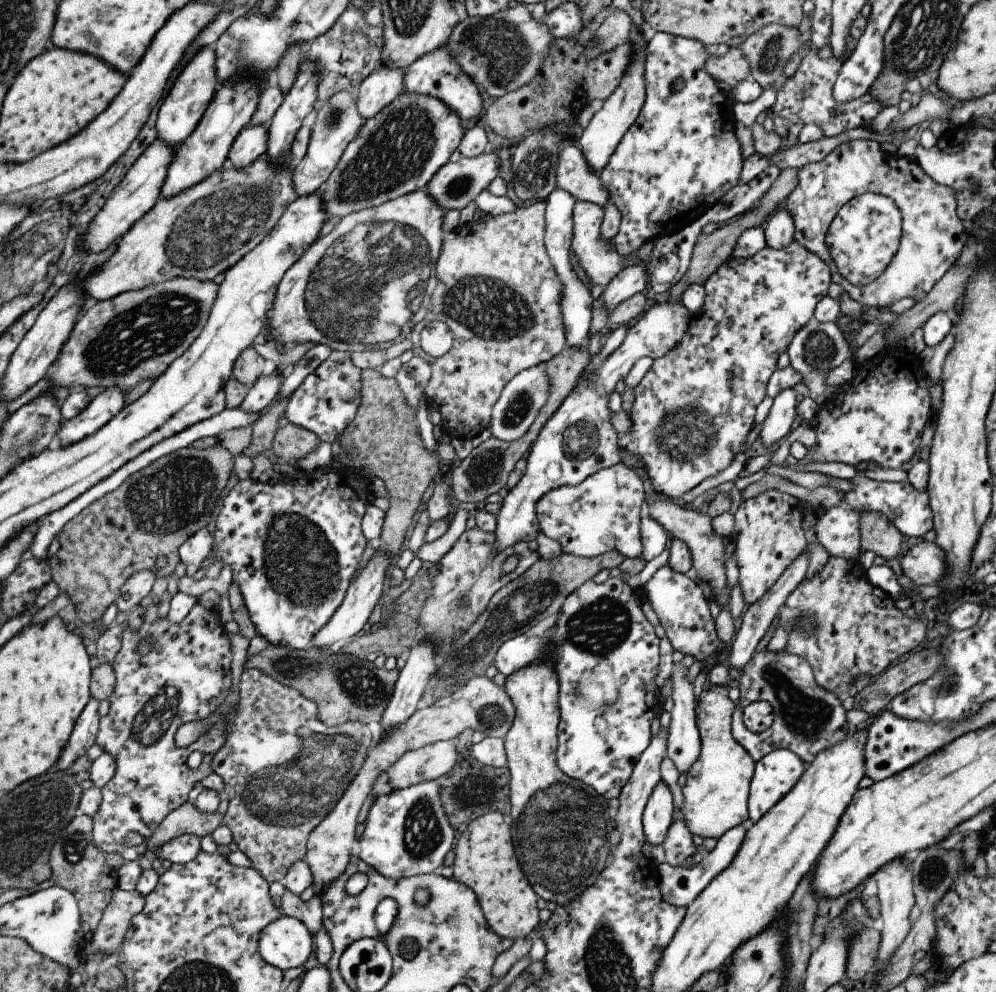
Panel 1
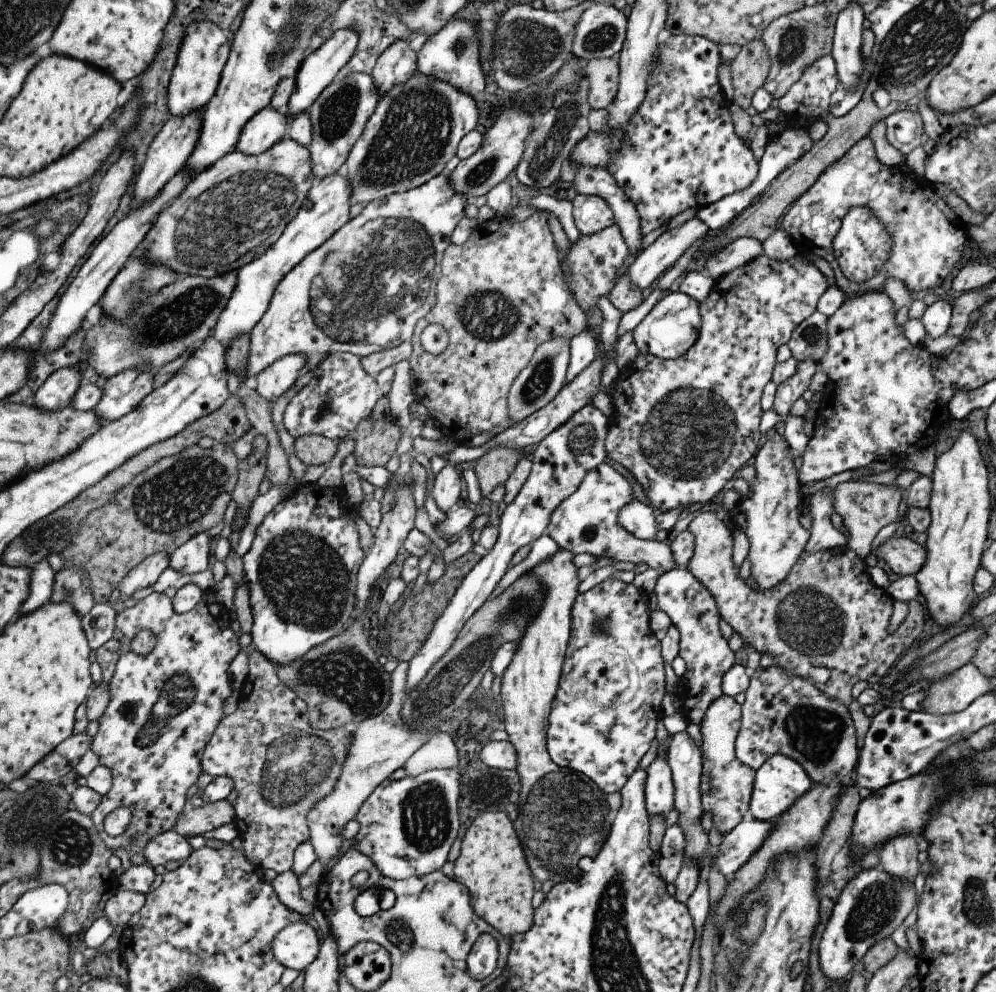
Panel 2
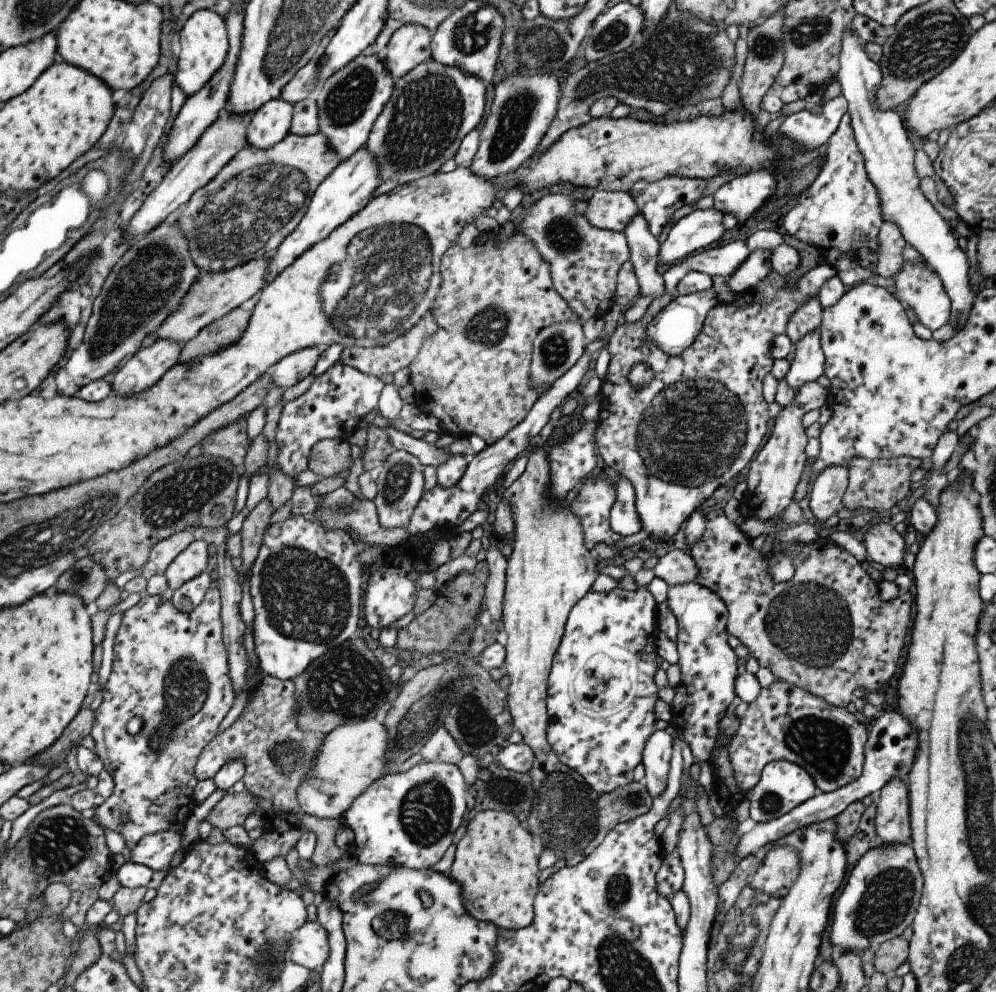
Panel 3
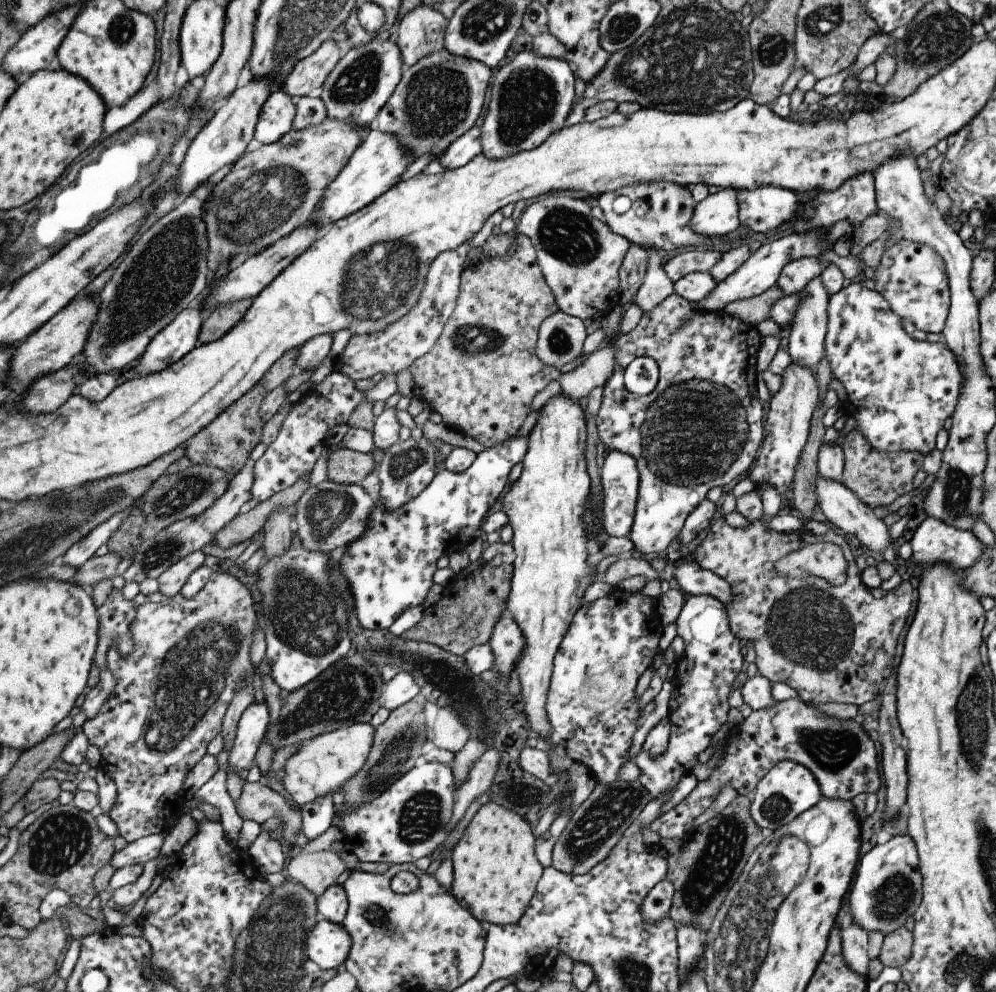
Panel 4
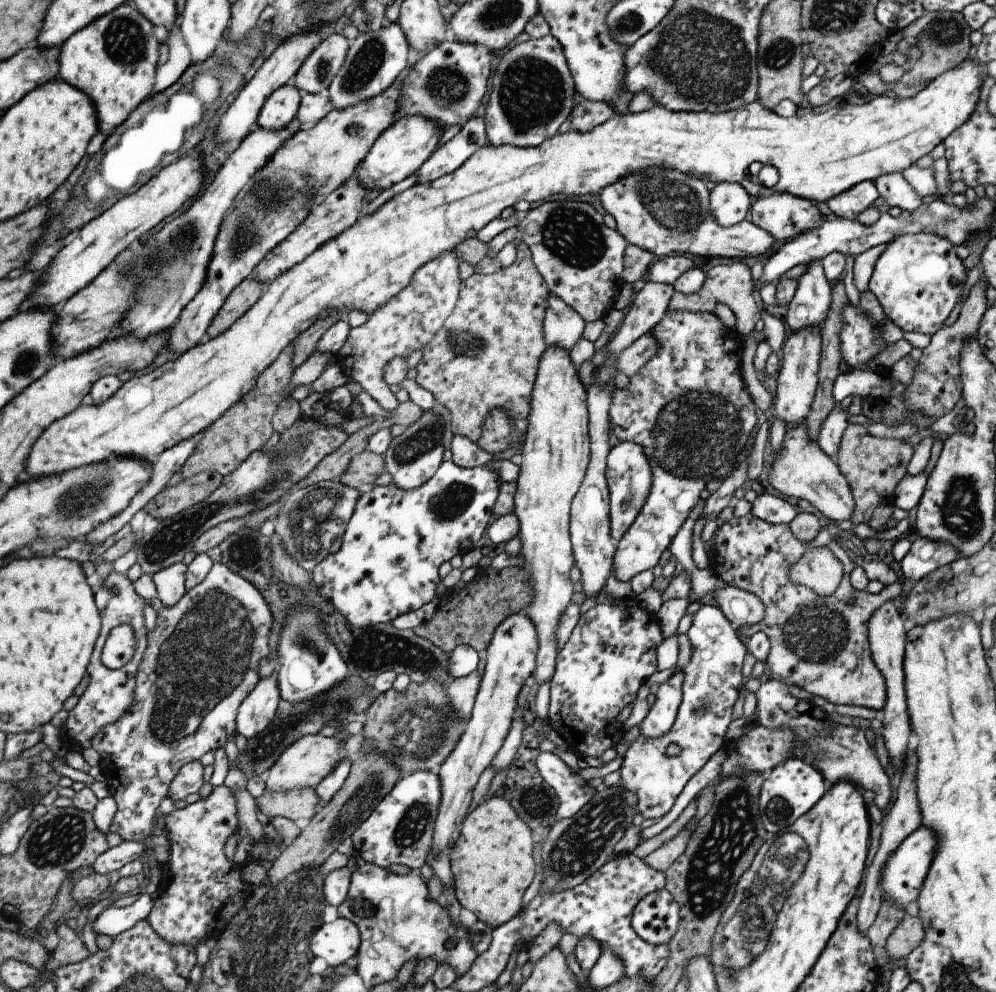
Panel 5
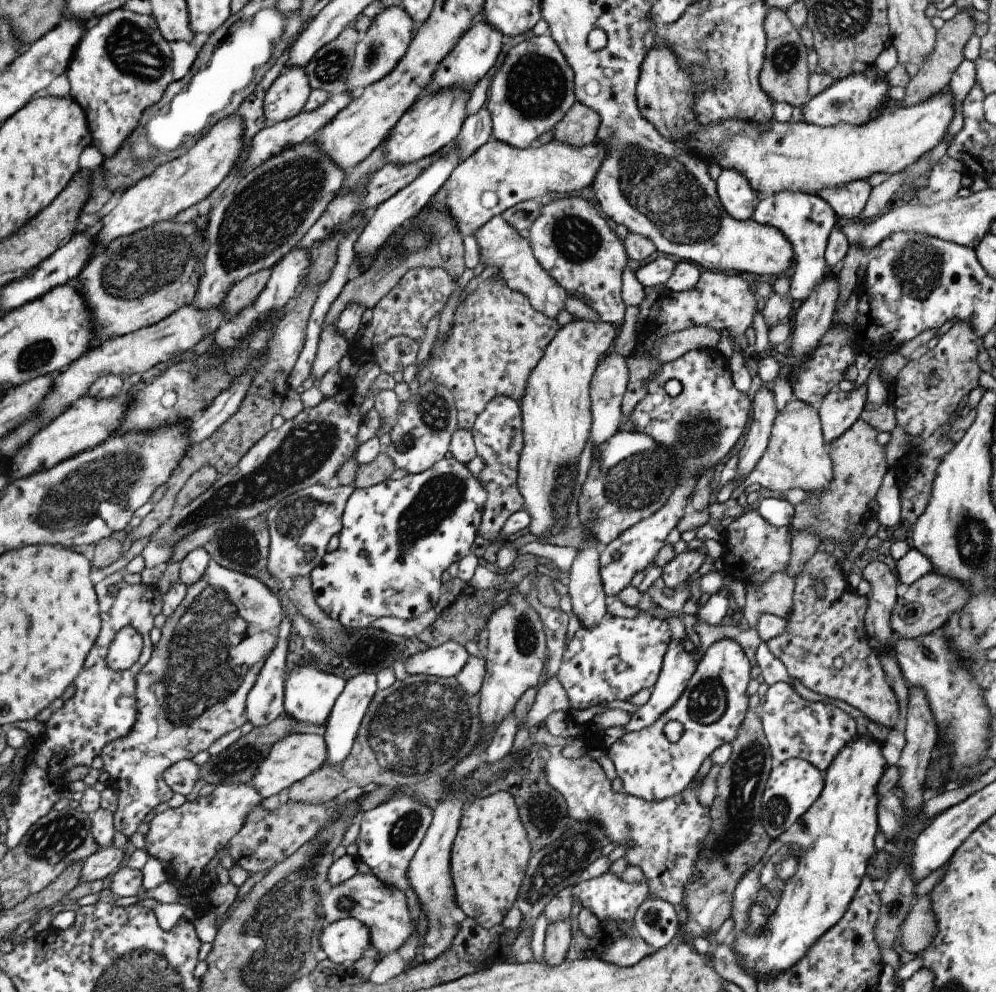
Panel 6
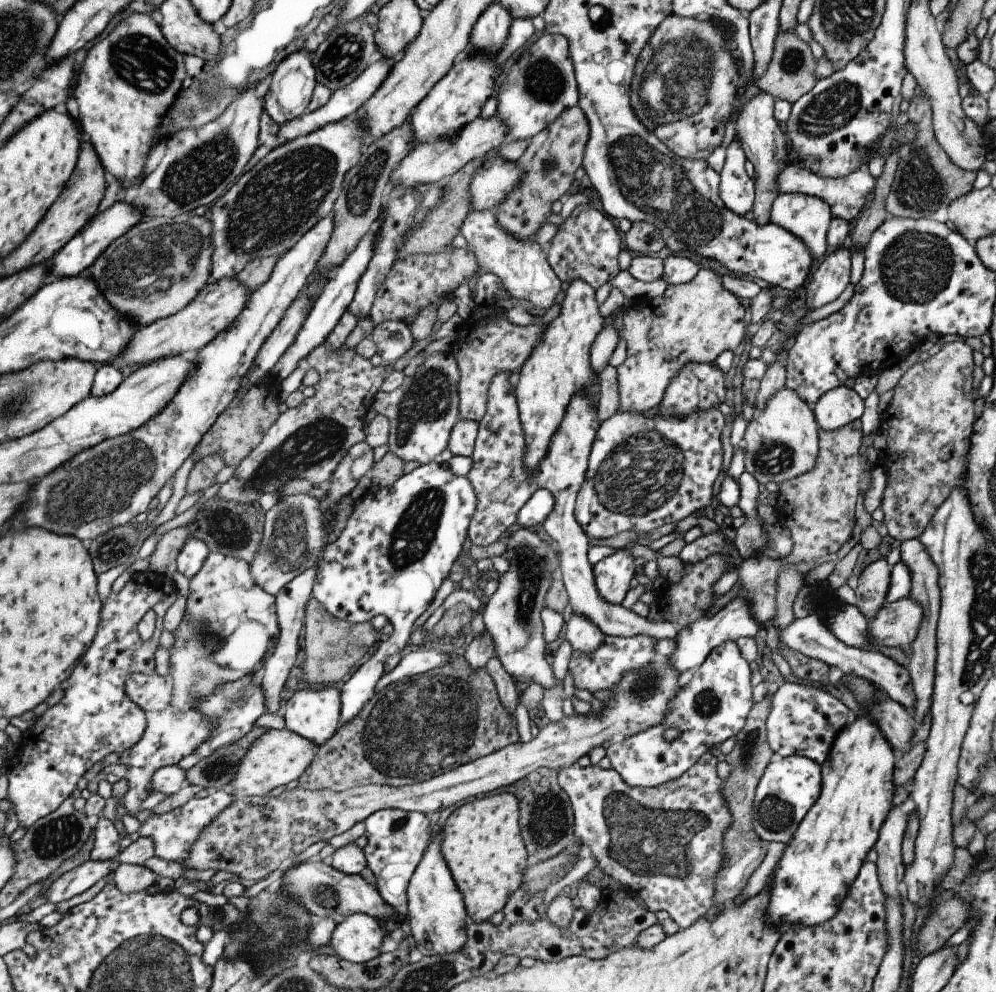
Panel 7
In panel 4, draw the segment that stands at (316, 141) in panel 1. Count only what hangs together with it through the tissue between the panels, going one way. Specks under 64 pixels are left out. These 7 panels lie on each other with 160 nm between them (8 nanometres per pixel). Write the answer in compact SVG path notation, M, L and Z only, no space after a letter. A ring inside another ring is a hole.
M373 37L365 44L351 47L331 70L331 75L320 86L326 116L338 121L349 121L359 126L373 127L373 120L389 98L403 69L396 41Z

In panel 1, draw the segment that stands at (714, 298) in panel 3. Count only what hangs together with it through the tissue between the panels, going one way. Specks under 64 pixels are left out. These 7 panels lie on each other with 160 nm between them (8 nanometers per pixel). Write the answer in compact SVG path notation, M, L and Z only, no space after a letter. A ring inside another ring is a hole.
M665 299L663 302L657 302L657 304L649 304L643 314L627 328L621 344L605 359L605 362L593 374L590 374L589 378L577 382L573 390L563 399L559 408L549 417L549 420L545 422L537 433L528 450L525 470L519 482L511 490L508 490L502 498L501 507L496 515L496 527L493 532L493 551L498 553L517 543L528 543L534 540L540 532L538 520L536 519L536 504L545 493L563 485L568 487L578 485L595 471L612 467L620 462L617 454L618 446L616 445L619 434L615 432L612 425L608 422L610 409L608 408L606 394L614 390L615 383L625 378L629 368L639 358L647 356L647 358L652 358L654 361L656 358L665 356L686 333L690 314L680 301Z

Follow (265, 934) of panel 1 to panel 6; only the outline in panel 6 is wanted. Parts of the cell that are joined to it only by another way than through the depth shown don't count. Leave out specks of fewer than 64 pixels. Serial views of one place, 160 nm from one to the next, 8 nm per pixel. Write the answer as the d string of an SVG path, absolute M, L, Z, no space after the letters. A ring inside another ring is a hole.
M353 917L339 919L319 930L318 944L331 962L355 962L370 946L369 929Z

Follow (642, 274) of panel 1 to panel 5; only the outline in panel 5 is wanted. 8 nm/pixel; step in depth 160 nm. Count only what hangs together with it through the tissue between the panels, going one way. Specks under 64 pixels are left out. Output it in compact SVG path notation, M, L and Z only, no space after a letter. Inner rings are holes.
M717 183L709 193L709 210L713 218L724 227L747 218L752 198L737 183Z

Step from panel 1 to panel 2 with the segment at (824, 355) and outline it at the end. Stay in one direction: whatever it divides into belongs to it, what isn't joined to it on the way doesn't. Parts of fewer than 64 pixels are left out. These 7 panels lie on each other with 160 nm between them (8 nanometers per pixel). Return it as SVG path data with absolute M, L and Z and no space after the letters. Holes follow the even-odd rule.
M814 311L797 324L786 345L796 364L803 362L805 358L813 358L815 372L824 373L825 370L821 368L821 356L827 350L827 317Z

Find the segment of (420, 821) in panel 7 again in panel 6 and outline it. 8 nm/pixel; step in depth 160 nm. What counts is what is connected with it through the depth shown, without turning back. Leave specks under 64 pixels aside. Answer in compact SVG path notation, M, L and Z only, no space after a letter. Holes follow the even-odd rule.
M407 792L403 795L396 793L387 802L363 813L358 823L359 830L355 842L358 846L356 859L367 864L369 873L379 882L403 892L408 885L406 870L409 861L415 854L431 819L431 808L413 801L408 797Z

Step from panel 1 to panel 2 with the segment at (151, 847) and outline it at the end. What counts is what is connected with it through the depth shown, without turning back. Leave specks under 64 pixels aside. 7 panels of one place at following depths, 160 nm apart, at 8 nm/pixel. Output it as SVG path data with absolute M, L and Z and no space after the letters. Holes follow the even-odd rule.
M197 783L187 788L185 792L185 805L179 812L177 821L171 826L171 831L179 836L203 836L205 832L215 830L234 821L233 808L226 799L213 804L204 804L194 807L190 803L191 797L198 790Z

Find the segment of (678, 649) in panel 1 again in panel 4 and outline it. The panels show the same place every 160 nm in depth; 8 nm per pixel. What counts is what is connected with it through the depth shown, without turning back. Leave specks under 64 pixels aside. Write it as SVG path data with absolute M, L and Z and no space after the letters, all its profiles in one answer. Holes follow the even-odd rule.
M703 595L686 596L683 606L676 618L676 634L684 642L681 656L674 662L674 676L670 680L672 694L669 697L668 715L670 722L670 733L666 749L661 755L652 755L640 749L632 758L633 764L639 768L637 781L645 787L646 793L650 796L650 801L661 797L668 791L673 791L679 778L686 772L691 772L691 768L697 764L697 756L709 746L711 736L719 730L725 723L725 717L729 705L728 696L733 690L735 676L743 666L743 648L739 646L739 639L730 631L726 608L722 602L716 598Z

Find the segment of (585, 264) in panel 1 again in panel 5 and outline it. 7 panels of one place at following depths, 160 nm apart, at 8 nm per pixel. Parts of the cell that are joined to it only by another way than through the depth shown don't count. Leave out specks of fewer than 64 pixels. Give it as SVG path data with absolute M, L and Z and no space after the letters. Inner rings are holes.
M662 166L629 171L598 192L603 210L615 221L616 231L629 245L638 246L650 252L655 258L681 252L684 255L692 254L694 258L698 256L701 258L742 258L752 262L773 246L775 239L748 218L728 227L721 226L709 210L709 193L702 179Z

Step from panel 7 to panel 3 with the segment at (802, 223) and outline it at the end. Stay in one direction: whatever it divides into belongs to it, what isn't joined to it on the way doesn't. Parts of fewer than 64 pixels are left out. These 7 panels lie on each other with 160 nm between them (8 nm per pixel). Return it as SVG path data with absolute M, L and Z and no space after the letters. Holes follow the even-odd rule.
M759 169L734 177L713 194L713 207L736 218L737 225L751 218L762 205L775 198L775 180L769 171ZM818 328L804 334L792 346L788 358L790 367L783 379L793 390L804 382L817 380L824 369Z

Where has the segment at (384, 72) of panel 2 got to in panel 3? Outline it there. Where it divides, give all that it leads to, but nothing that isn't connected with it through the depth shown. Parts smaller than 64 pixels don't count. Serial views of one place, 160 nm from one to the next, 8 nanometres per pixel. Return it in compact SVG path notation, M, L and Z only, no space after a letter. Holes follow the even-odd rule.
M420 24L401 25L389 37L384 65L393 80L431 58L429 31Z

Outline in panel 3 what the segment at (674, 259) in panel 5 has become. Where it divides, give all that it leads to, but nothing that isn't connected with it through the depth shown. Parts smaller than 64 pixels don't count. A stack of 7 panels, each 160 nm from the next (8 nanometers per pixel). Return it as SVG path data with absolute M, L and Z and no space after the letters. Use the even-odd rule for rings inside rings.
M733 241L723 245L709 246L695 253L687 255L678 263L667 266L662 273L664 293L671 294L680 278L689 271L699 271L712 276L727 279L734 270L748 257L750 251L745 242Z

